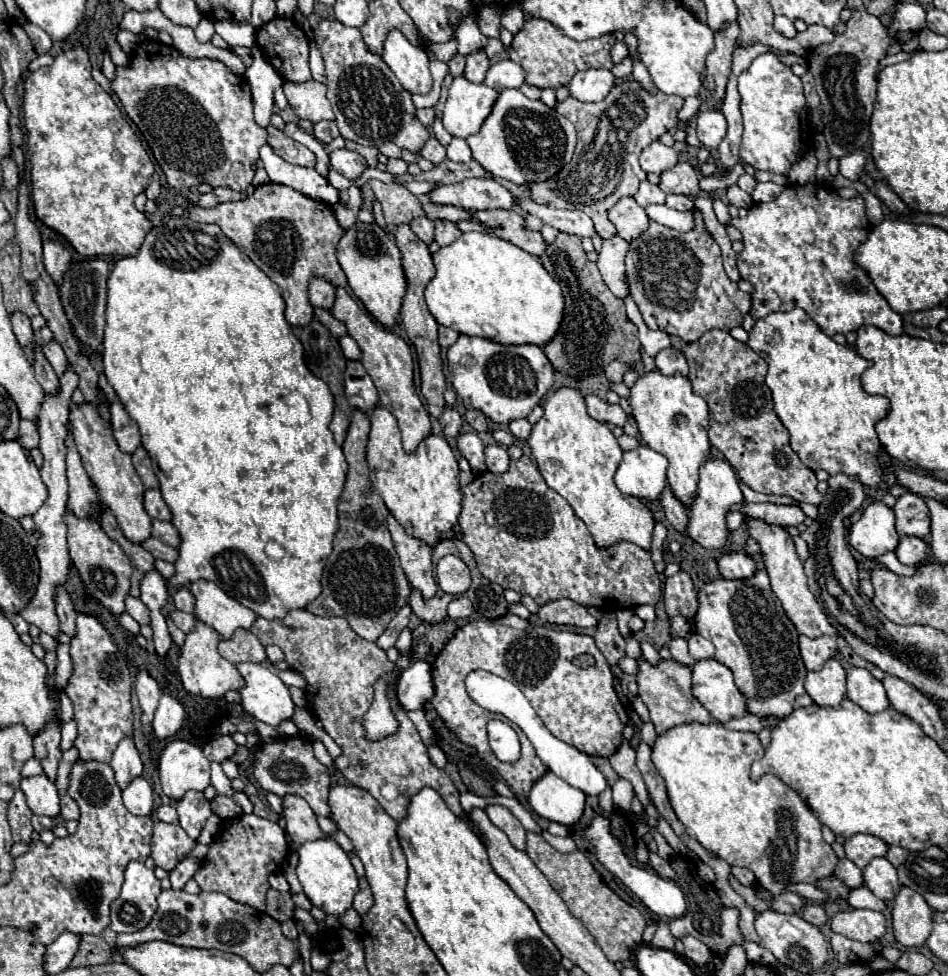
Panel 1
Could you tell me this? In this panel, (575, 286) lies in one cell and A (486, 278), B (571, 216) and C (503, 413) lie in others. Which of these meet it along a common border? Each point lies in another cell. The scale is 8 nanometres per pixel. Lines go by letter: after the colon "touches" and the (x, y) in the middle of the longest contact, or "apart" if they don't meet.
A: touches (562, 294)
B: touches (571, 233)
C: touches (547, 358)

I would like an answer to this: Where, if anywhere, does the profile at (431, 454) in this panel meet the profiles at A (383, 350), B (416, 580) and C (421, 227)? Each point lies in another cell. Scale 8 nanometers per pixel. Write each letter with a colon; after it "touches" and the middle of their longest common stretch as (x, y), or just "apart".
A: touches (400, 431)
B: touches (407, 531)
C: apart

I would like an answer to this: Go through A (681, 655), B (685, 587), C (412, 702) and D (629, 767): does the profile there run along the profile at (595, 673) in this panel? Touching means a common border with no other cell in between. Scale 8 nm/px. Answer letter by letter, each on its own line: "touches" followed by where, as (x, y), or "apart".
A: apart
B: apart
C: touches (433, 682)
D: touches (617, 748)

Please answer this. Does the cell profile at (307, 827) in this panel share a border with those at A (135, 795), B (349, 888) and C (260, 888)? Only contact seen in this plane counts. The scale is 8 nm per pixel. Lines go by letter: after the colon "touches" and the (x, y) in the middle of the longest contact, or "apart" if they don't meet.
A: apart
B: touches (308, 840)
C: touches (287, 838)

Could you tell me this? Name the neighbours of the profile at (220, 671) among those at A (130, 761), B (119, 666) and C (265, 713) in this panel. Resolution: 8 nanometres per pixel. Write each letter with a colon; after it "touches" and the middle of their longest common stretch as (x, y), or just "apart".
A: apart
B: apart
C: touches (241, 677)

